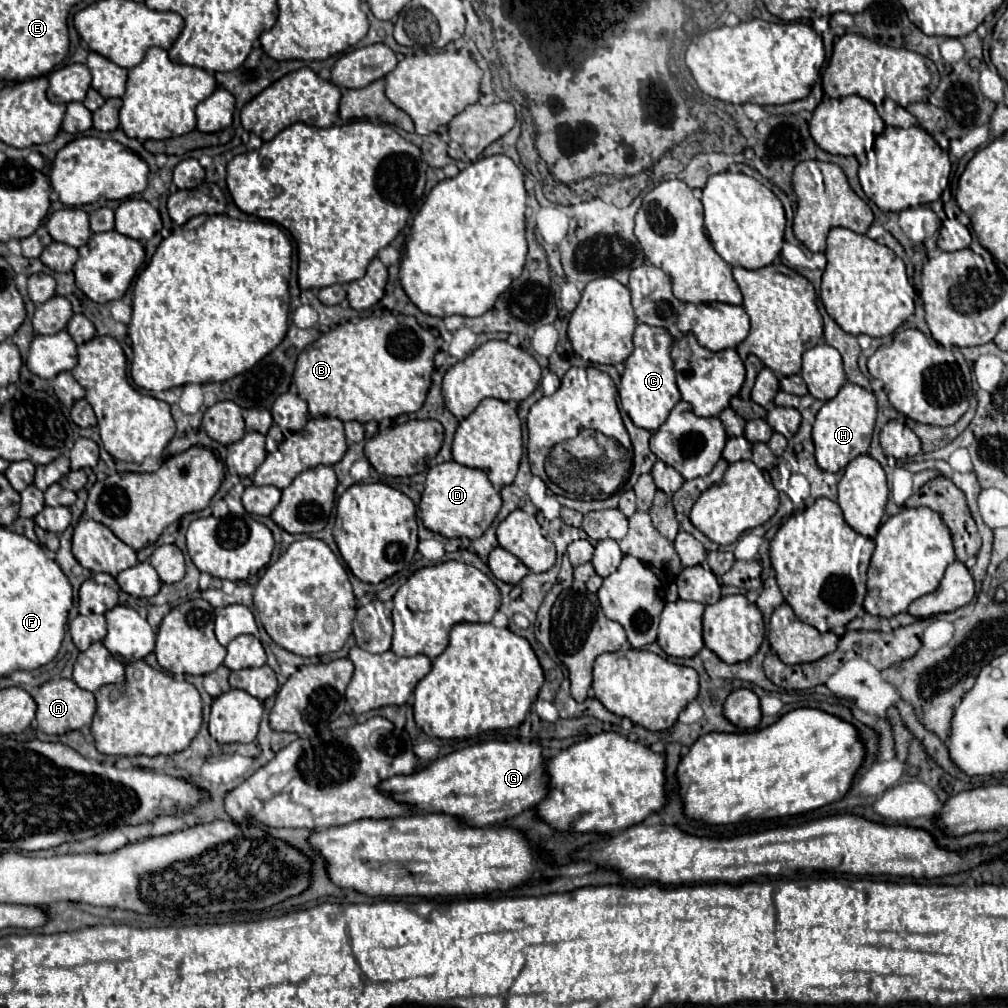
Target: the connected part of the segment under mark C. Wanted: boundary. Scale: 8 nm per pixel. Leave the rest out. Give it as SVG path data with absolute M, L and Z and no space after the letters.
M638 324L634 330L634 352L628 356L626 370L622 374L622 382L618 388L620 404L632 422L648 432L656 432L660 424L668 418L670 410L680 402L680 392L676 386L676 374L670 358L672 336L654 326Z

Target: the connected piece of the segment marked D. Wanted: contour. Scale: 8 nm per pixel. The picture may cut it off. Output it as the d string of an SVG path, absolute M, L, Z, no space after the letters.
M454 460L436 464L428 470L426 486L420 500L420 518L424 526L446 538L478 538L494 522L502 506L500 494L492 488L486 474L478 468L462 466Z

